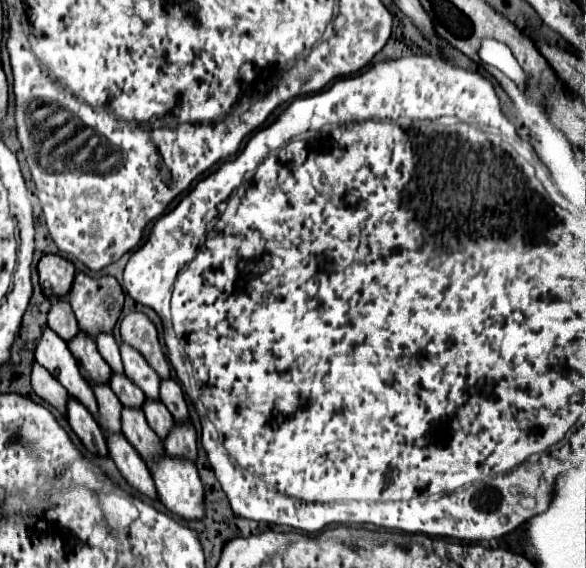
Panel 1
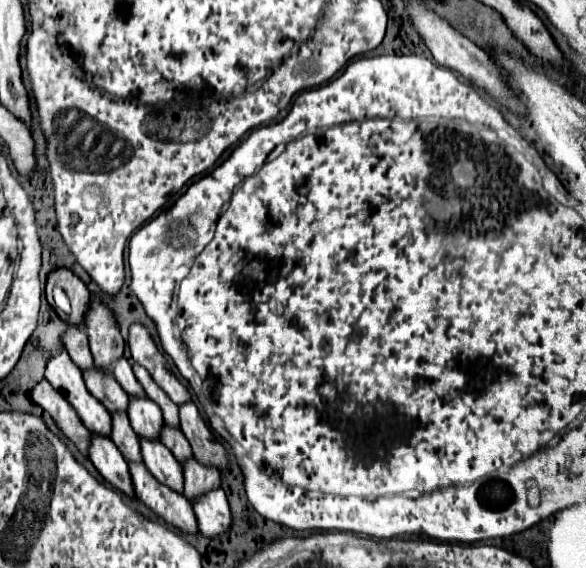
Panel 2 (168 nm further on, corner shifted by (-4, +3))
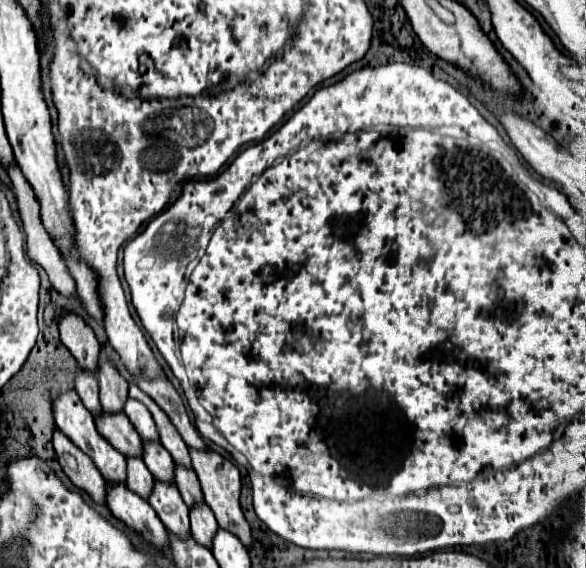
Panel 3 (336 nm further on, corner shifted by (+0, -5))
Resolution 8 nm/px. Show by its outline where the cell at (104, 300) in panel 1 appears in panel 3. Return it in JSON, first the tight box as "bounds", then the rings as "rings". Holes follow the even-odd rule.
{"bounds":[96,358,128,412],"rings":[[[104,358],[98,364],[96,378],[100,382],[100,404],[102,404],[104,412],[122,412],[124,400],[128,400],[128,382],[118,374],[118,370],[112,366],[112,362],[104,360]]]}

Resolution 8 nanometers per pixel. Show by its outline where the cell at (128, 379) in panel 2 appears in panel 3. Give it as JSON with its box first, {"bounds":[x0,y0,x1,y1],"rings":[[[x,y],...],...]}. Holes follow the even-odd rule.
{"bounds":[124,398,160,440],"rings":[[[128,398],[126,406],[124,406],[124,414],[128,416],[128,420],[132,420],[132,426],[136,428],[136,432],[140,432],[142,440],[158,440],[160,438],[156,432],[156,424],[144,404]]]}

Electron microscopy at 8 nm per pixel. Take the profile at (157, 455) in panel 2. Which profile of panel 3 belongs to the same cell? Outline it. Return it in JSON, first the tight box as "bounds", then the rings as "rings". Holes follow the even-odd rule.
{"bounds":[148,482,190,536],"rings":[[[156,482],[152,496],[148,498],[158,518],[166,524],[168,532],[178,536],[190,536],[188,528],[188,506],[184,504],[178,488],[174,484]]]}

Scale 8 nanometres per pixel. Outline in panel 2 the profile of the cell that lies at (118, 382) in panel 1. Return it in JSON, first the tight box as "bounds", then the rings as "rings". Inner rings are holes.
{"bounds":[128,396,162,438],"rings":[[[130,396],[128,402],[128,418],[136,434],[158,438],[162,428],[162,412],[156,406],[154,400],[148,400],[146,396]]]}

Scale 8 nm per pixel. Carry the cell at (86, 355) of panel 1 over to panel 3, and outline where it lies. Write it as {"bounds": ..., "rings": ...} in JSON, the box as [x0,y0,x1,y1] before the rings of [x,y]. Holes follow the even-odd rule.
{"bounds":[96,412,142,456],"rings":[[[124,412],[98,416],[96,428],[116,450],[120,450],[122,456],[140,456],[142,438],[138,436]]]}

